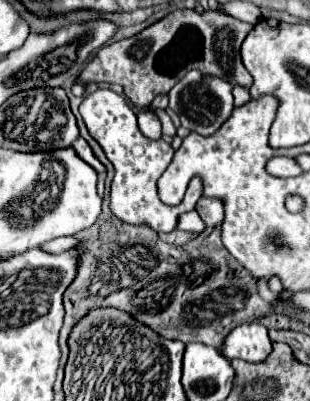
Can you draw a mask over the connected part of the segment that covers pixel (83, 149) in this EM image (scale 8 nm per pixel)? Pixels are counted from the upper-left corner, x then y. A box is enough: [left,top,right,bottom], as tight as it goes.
[73,138,105,172]

